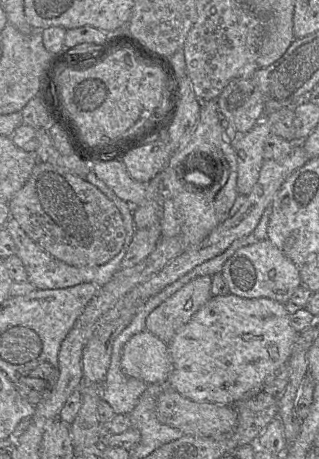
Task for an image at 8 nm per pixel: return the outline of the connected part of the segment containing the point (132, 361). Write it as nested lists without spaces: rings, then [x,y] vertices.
[[[147,330],[133,335],[123,347],[121,369],[148,385],[167,382],[172,372],[168,344]]]

